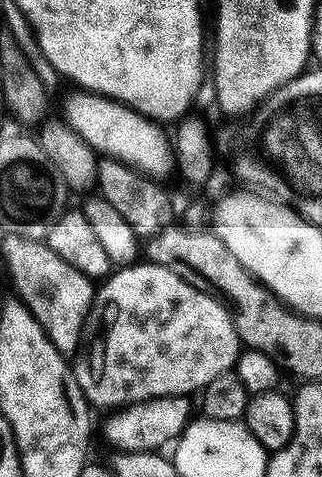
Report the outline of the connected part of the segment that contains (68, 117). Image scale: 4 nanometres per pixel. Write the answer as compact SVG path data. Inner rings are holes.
M75 91L67 101L65 120L85 143L89 143L96 154L108 155L118 161L124 161L132 168L147 175L159 175L167 164L173 161L173 149L169 137L162 133L160 126L150 118L142 117L135 109L113 101L110 97L101 97L97 93Z

